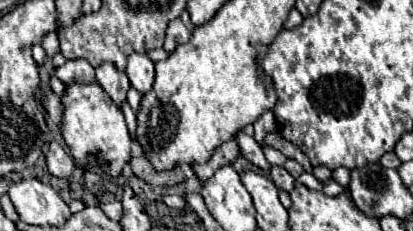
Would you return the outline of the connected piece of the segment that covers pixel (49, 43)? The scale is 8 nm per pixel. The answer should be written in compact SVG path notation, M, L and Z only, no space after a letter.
M56 31L48 33L48 35L42 39L42 47L44 47L44 51L46 51L46 55L48 55L48 57L54 57L54 55L60 51L58 33L56 33Z

